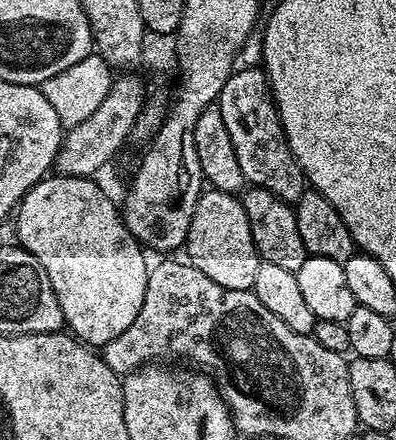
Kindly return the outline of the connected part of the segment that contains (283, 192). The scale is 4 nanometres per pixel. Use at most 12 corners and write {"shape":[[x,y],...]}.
{"shape":[[235,69],[216,105],[250,186],[297,203],[306,177],[266,71]]}

